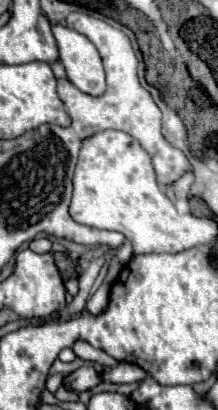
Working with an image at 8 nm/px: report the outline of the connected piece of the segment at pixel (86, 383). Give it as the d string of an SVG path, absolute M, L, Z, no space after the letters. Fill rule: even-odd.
M89 366L77 368L75 372L71 372L71 374L67 374L63 378L63 386L67 390L77 392L77 394L79 392L85 392L85 390L91 390L97 382L99 382L99 374L93 368L89 368Z

